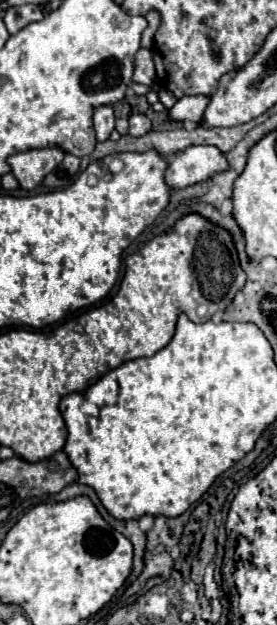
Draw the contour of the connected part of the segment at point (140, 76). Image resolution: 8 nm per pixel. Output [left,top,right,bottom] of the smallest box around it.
[132,49,156,85]

